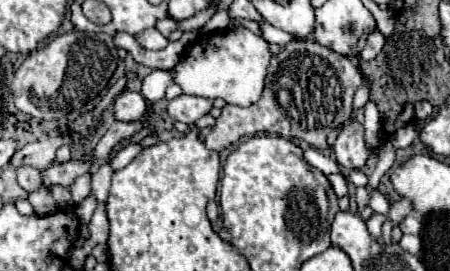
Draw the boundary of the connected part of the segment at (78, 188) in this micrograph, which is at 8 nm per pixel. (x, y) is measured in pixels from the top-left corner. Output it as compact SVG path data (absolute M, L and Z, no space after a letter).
M86 173L78 177L71 185L70 193L72 194L72 198L76 204L80 204L89 195L91 179L92 175Z

